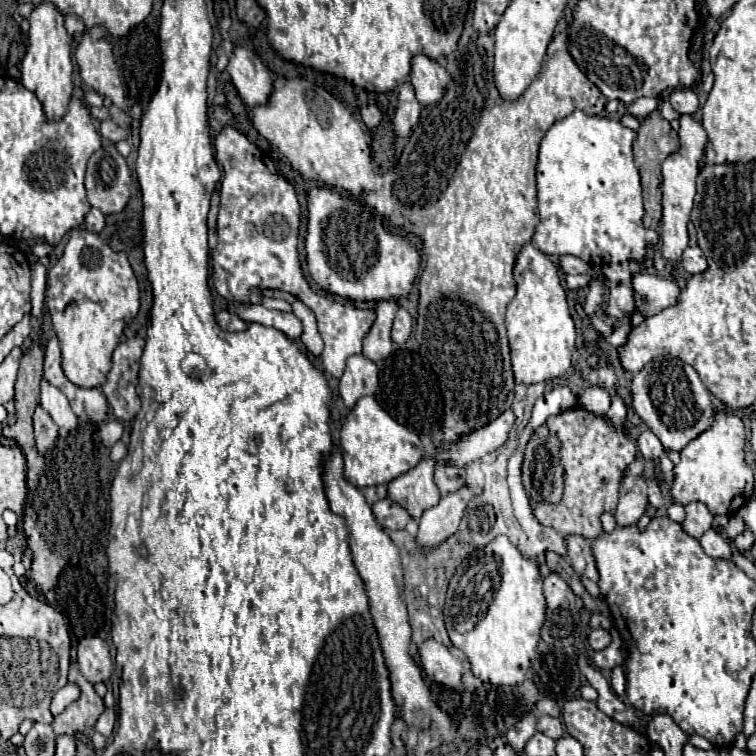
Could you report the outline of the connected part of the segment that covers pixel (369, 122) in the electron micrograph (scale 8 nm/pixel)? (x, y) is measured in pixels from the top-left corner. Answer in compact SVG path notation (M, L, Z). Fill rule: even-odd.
M375 104L365 106L365 108L359 110L359 118L361 118L361 122L363 122L367 128L375 128L375 126L381 122L381 110L379 110Z

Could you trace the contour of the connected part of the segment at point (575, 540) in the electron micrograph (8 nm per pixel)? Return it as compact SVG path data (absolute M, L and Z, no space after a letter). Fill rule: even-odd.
M567 536L565 538L567 542L567 556L571 560L571 566L573 570L579 574L579 576L587 576L589 580L597 582L599 578L599 572L597 572L597 566L595 566L595 558L593 558L593 552L591 552L591 542L581 538L581 536Z

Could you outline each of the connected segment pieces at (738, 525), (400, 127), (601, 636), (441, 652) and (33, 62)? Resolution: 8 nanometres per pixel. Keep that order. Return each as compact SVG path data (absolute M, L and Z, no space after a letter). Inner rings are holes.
M733 514L733 516L729 516L729 524L727 524L727 528L725 528L725 534L733 540L737 534L741 534L745 530L745 522L743 522L743 518L739 516L739 514Z
M405 82L399 90L397 90L397 104L393 110L393 134L399 138L409 138L412 128L419 123L421 115L421 104L415 98L413 86L411 82Z
M603 628L591 630L591 634L589 634L589 646L593 650L603 650L603 648L609 646L609 642L611 642L611 634L607 630L603 630Z
M429 638L419 646L419 656L427 676L451 690L461 690L463 664L437 640Z
M41 2L31 18L29 18L31 30L29 30L29 48L21 62L21 84L31 90L39 102L43 104L45 116L49 120L61 120L65 116L65 110L71 100L73 92L73 62L71 62L71 38L67 36L67 30L63 26L61 12L51 2Z

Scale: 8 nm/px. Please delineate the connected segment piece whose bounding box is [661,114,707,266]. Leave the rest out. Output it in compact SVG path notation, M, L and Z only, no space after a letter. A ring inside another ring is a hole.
M683 114L679 118L679 150L669 154L661 166L663 170L663 226L661 226L661 250L663 258L679 266L681 254L687 248L689 236L687 236L687 222L693 208L693 196L695 196L695 178L699 174L699 162L703 158L703 150L707 144L707 134L701 124L701 120L695 120L689 114Z

